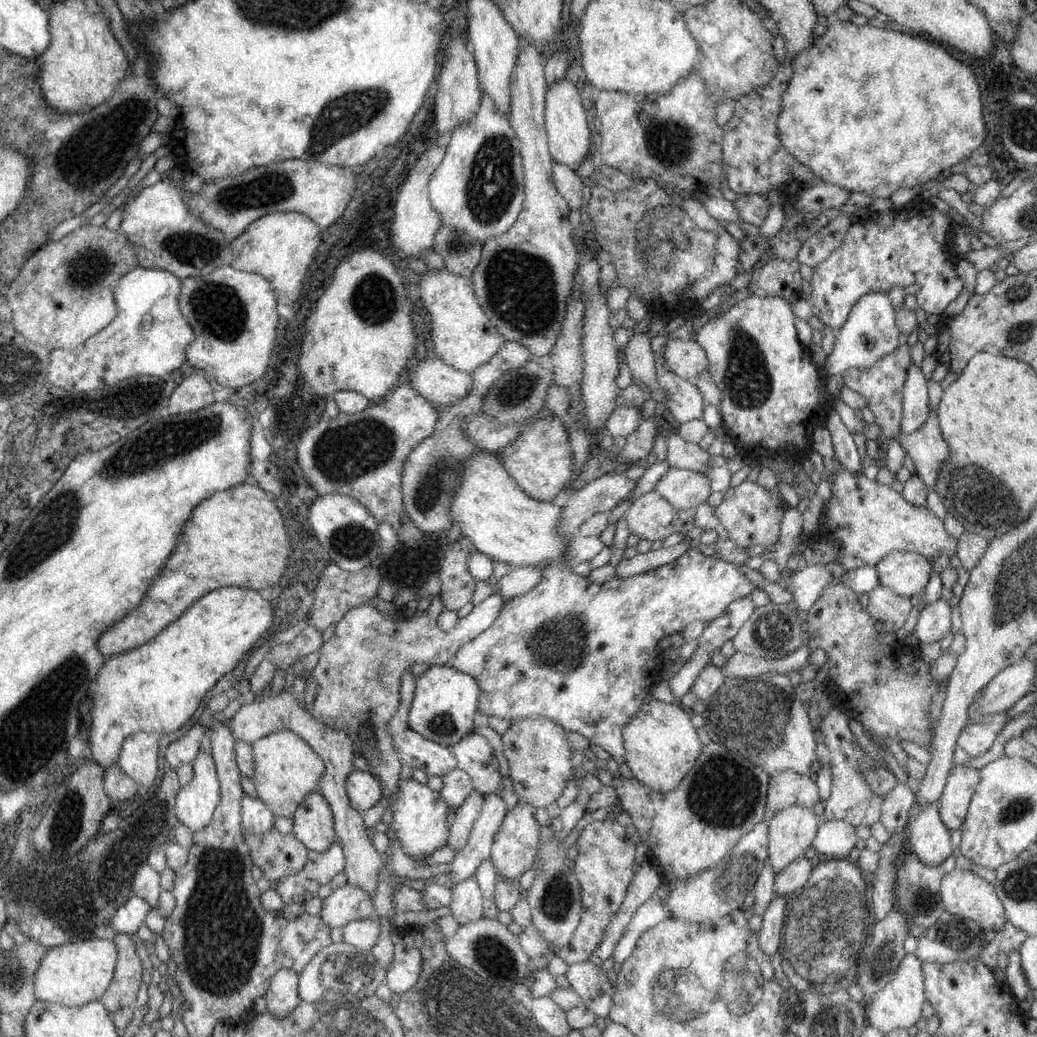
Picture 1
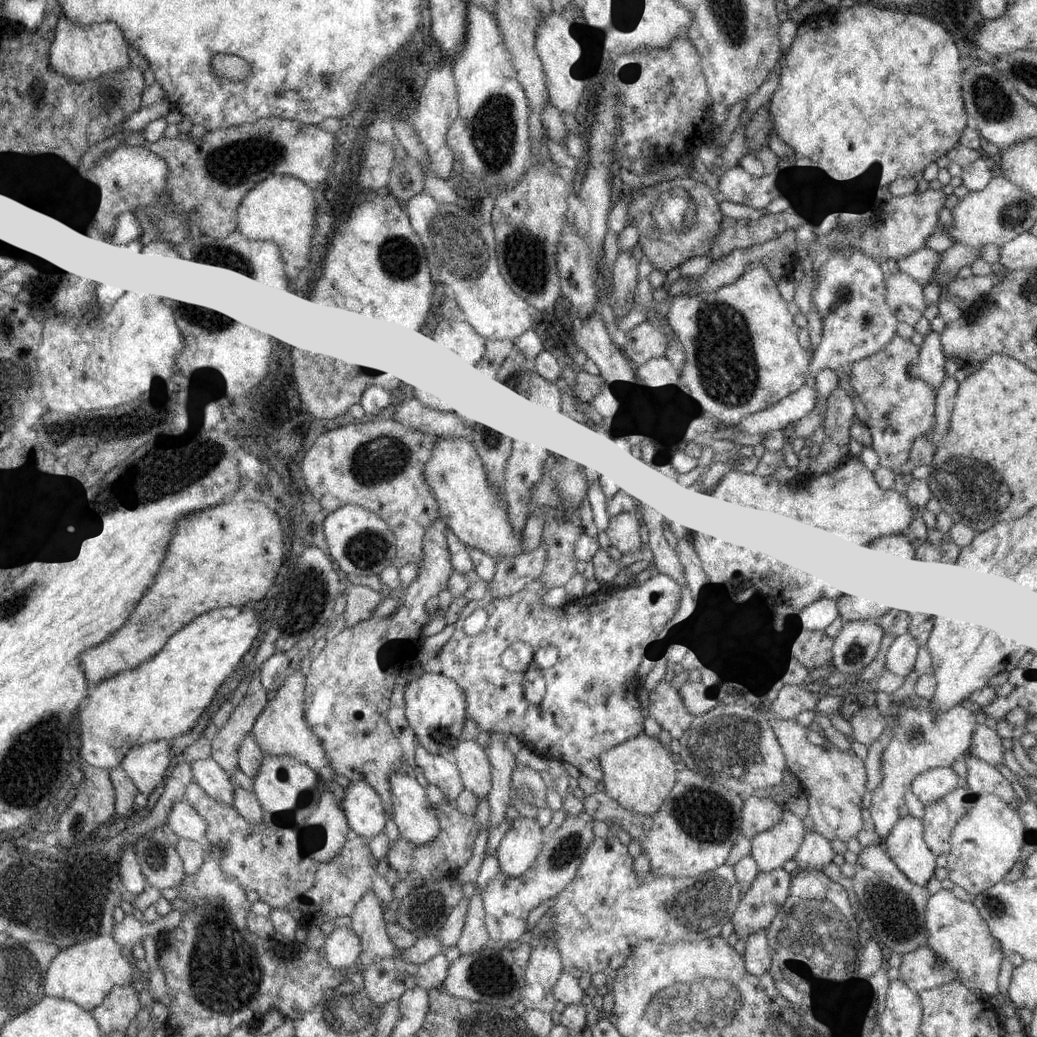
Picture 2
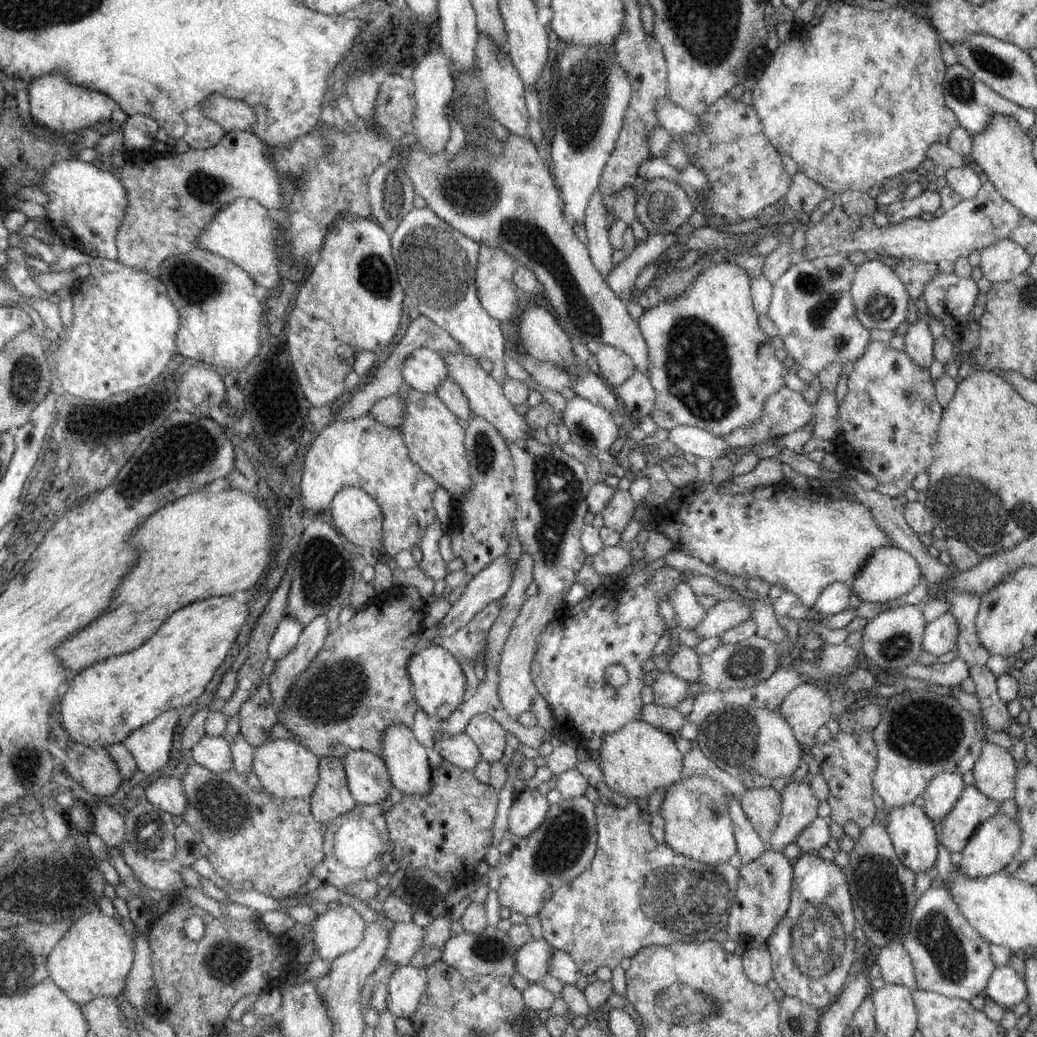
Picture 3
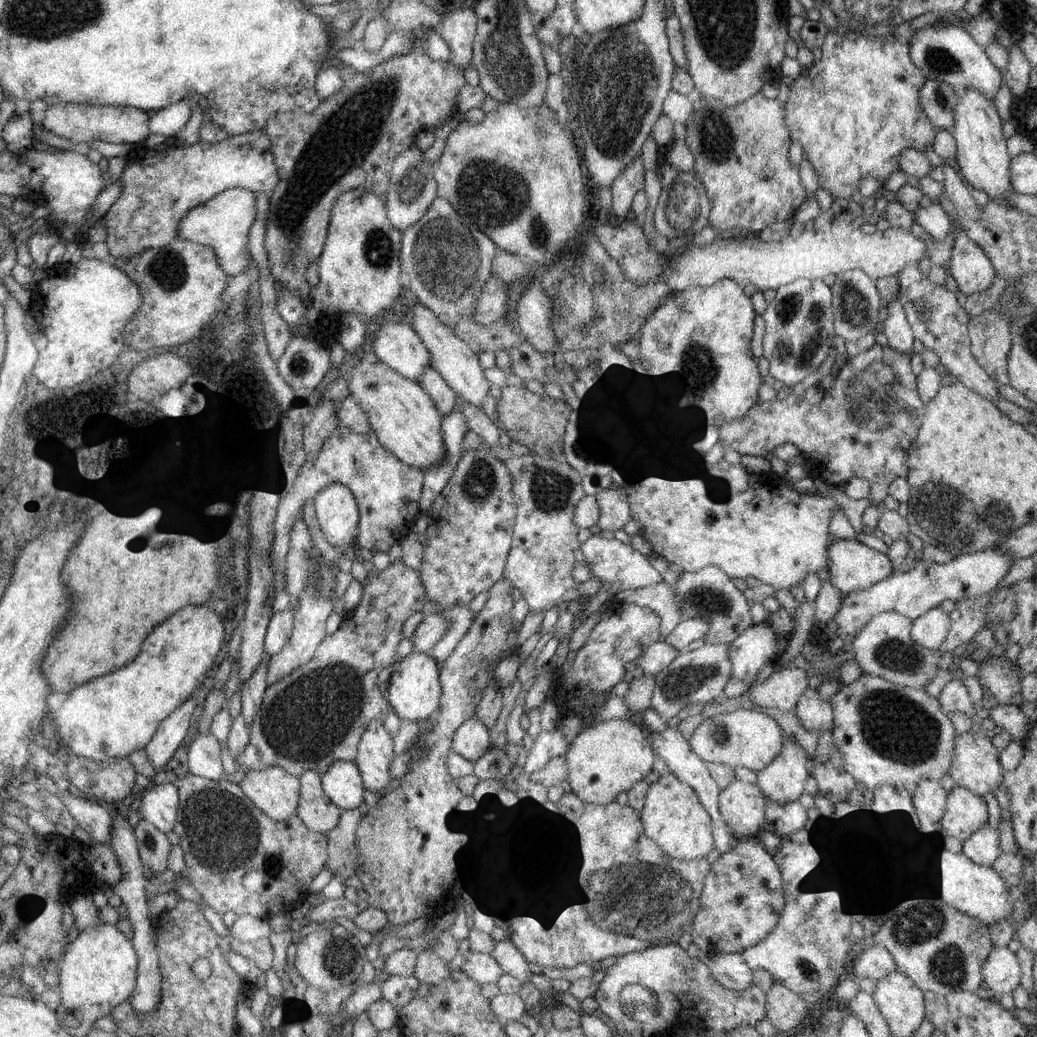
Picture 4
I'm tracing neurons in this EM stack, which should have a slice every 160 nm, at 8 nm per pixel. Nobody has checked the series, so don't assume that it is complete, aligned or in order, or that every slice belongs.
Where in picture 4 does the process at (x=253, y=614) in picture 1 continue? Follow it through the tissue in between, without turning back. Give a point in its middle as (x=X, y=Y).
(x=121, y=715)

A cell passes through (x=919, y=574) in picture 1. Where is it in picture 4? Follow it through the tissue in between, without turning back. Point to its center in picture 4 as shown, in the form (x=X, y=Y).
(x=853, y=566)

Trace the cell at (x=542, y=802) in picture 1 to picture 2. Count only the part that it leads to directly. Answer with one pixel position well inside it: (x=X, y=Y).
(x=526, y=788)

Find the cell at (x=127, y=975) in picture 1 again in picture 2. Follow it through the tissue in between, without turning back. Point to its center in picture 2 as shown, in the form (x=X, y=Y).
(x=119, y=1012)

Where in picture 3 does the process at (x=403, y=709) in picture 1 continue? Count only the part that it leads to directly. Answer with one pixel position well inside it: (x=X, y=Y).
(x=459, y=750)

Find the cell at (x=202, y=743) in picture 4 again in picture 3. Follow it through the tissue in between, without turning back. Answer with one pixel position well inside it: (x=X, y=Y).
(x=214, y=753)

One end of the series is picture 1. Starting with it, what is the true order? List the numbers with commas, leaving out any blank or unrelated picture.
1, 2, 3, 4

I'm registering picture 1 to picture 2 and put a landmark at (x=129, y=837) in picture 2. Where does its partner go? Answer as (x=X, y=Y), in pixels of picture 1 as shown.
(x=128, y=823)

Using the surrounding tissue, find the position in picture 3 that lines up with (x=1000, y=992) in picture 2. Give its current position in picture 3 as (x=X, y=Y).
(x=996, y=998)

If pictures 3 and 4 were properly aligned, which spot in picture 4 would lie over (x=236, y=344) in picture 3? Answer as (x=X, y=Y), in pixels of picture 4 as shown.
(x=220, y=332)

